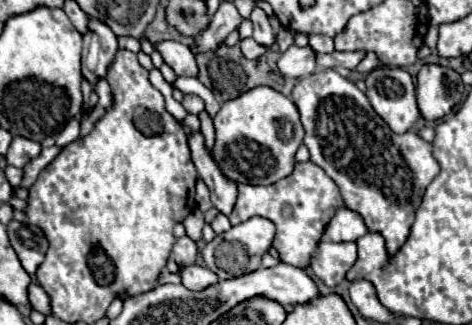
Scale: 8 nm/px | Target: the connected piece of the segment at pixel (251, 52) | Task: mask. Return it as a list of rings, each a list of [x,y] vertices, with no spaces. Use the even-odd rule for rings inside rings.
[[[243,39],[241,43],[239,43],[239,47],[241,47],[241,53],[247,57],[247,59],[251,59],[251,61],[255,61],[255,59],[259,59],[263,53],[267,53],[267,51],[278,51],[279,46],[278,43],[275,42],[271,47],[265,47],[265,45],[259,45],[255,39]]]

